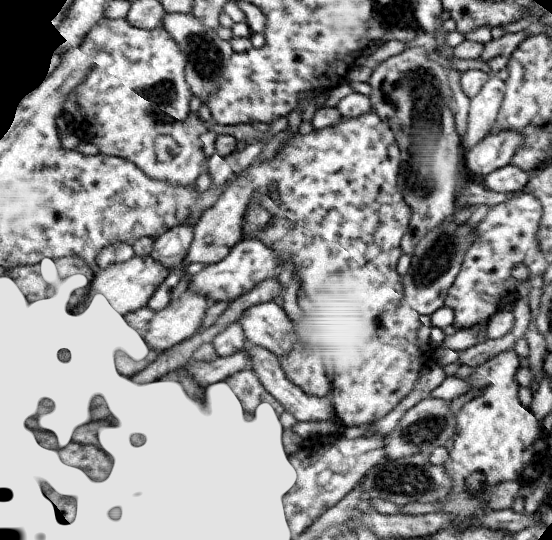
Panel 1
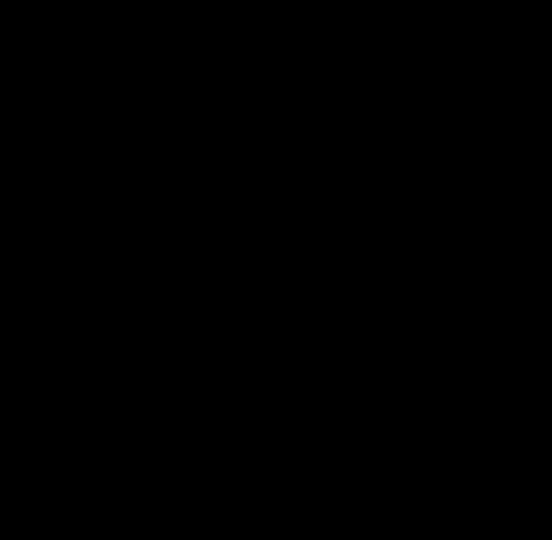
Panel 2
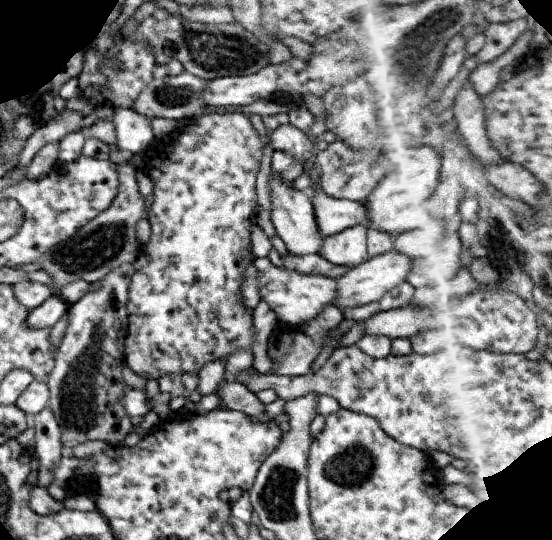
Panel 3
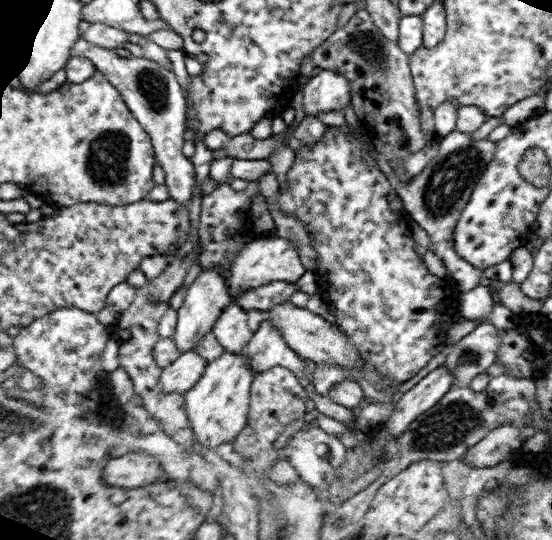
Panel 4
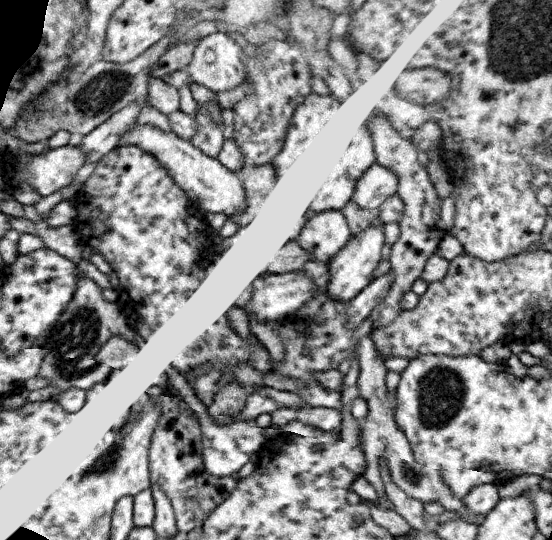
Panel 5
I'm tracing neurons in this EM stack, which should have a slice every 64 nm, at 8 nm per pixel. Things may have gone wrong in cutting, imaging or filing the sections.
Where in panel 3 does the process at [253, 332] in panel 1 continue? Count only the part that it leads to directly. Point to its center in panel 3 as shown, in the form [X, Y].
[293, 215]

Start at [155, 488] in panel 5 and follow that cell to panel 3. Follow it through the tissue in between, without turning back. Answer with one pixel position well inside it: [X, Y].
[48, 445]

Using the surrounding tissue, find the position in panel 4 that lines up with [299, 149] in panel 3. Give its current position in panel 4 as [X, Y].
[330, 389]

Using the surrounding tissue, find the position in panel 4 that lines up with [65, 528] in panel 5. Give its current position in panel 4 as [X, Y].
[493, 10]

